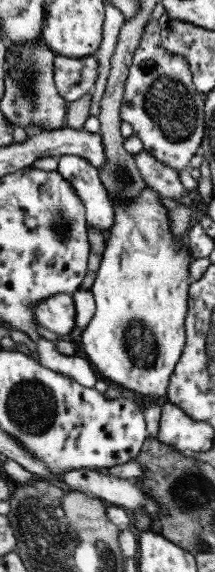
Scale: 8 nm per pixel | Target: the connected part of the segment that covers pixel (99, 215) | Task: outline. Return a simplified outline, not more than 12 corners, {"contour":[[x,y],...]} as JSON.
{"contour":[[60,156],[55,170],[85,211],[87,229],[104,237],[113,208],[96,168],[77,156]]}

